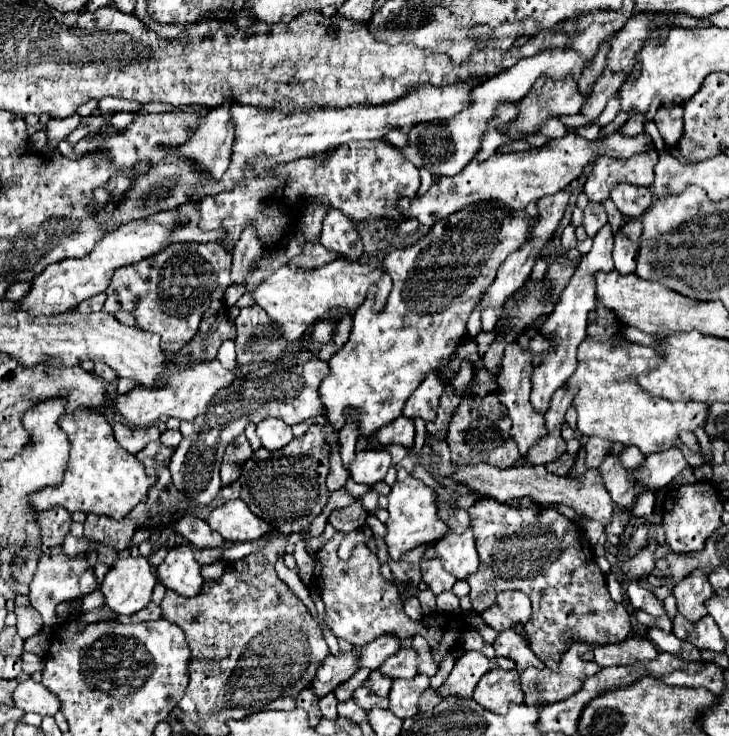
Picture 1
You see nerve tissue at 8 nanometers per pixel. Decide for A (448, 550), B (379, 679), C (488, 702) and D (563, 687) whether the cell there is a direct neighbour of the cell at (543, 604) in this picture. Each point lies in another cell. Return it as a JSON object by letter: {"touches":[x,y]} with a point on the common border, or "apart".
{"A":{"touches":[477,553]},"B":"apart","C":"apart","D":{"touches":[566,651]}}

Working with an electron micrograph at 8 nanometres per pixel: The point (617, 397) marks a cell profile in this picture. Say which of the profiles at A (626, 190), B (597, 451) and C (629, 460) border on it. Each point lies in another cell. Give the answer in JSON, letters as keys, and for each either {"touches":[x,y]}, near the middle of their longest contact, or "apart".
{"A":"apart","B":{"touches":[602,437]},"C":{"touches":[637,447]}}

